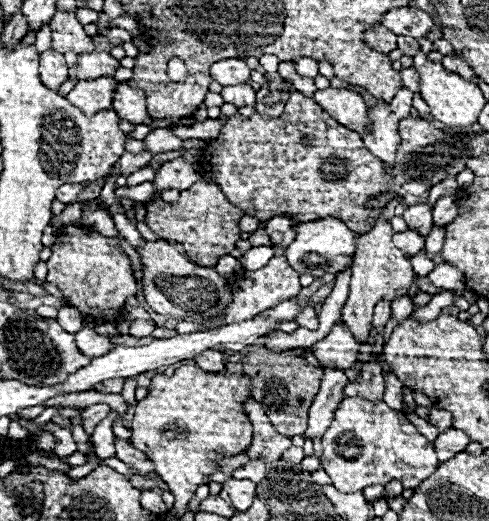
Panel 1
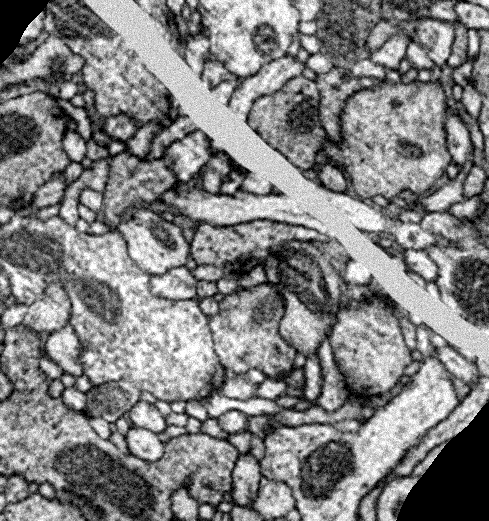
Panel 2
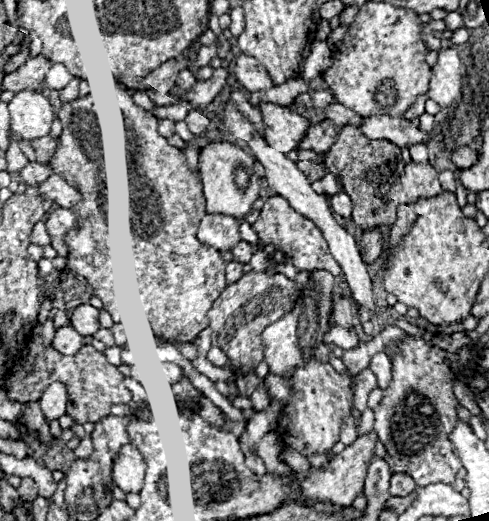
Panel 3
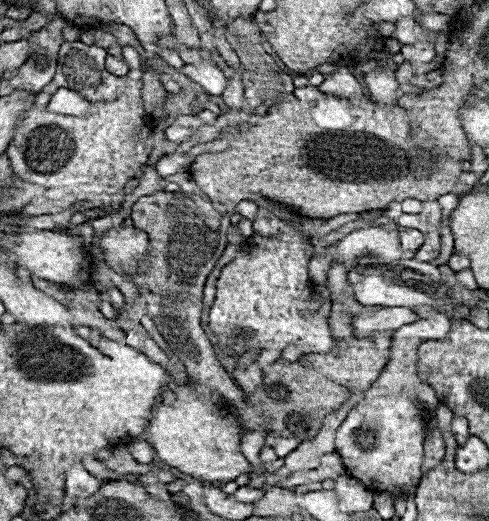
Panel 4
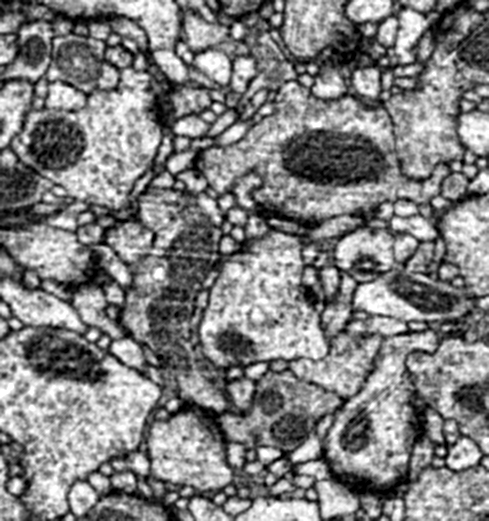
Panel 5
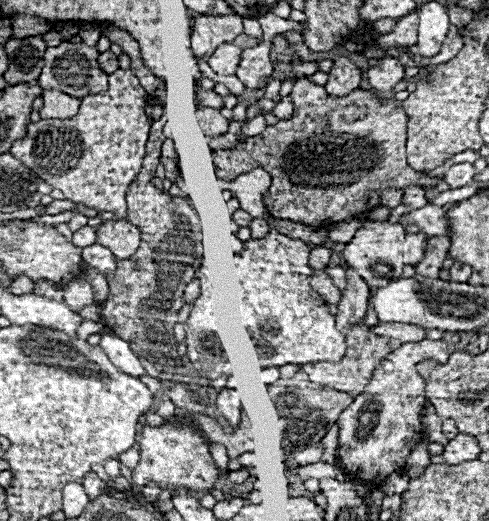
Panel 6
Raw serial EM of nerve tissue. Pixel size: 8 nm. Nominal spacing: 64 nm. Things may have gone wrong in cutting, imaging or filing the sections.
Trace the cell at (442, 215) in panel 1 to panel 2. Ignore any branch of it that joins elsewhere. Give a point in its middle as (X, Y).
(50, 192)

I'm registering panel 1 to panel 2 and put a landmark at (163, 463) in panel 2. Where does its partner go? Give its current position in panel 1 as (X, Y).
(205, 66)

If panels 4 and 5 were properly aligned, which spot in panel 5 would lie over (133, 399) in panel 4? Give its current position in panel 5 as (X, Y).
(127, 413)

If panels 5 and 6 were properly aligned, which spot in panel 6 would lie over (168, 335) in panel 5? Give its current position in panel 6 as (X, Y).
(156, 335)

